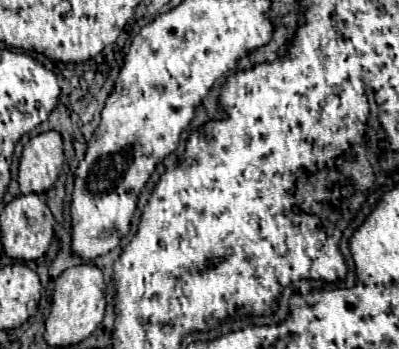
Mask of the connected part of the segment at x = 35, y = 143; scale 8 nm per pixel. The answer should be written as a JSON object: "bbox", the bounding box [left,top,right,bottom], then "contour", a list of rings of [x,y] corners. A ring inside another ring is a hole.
{"bbox":[18,131,64,195],"contour":[[[46,131],[32,137],[22,151],[18,165],[18,185],[24,195],[44,193],[58,179],[64,161],[62,137],[58,131]]]}

